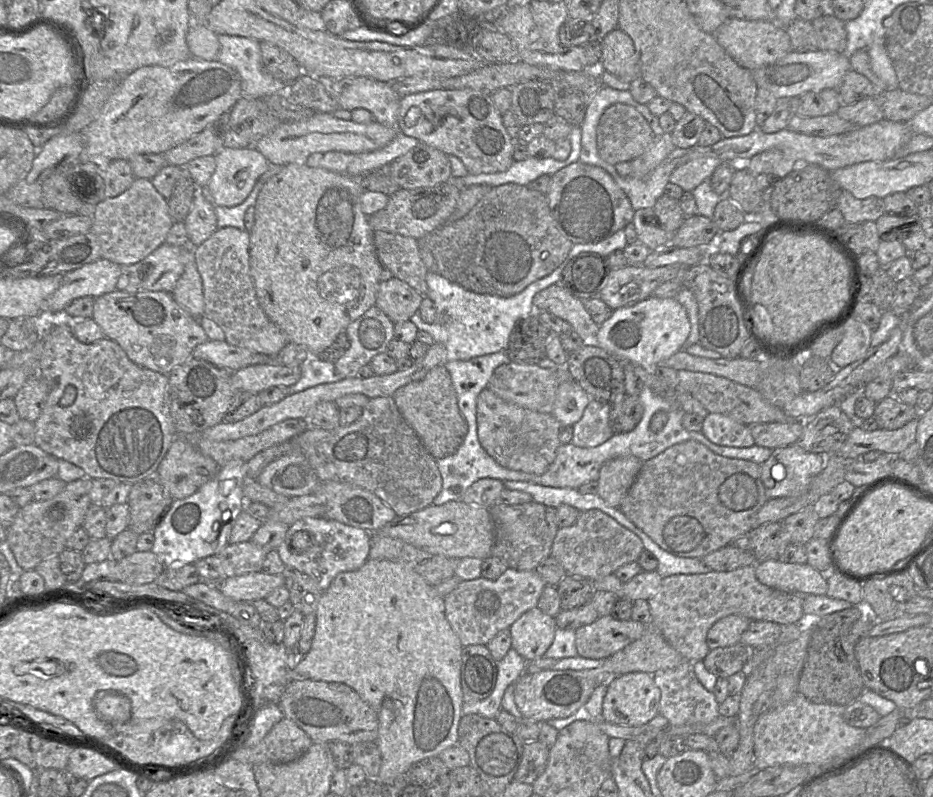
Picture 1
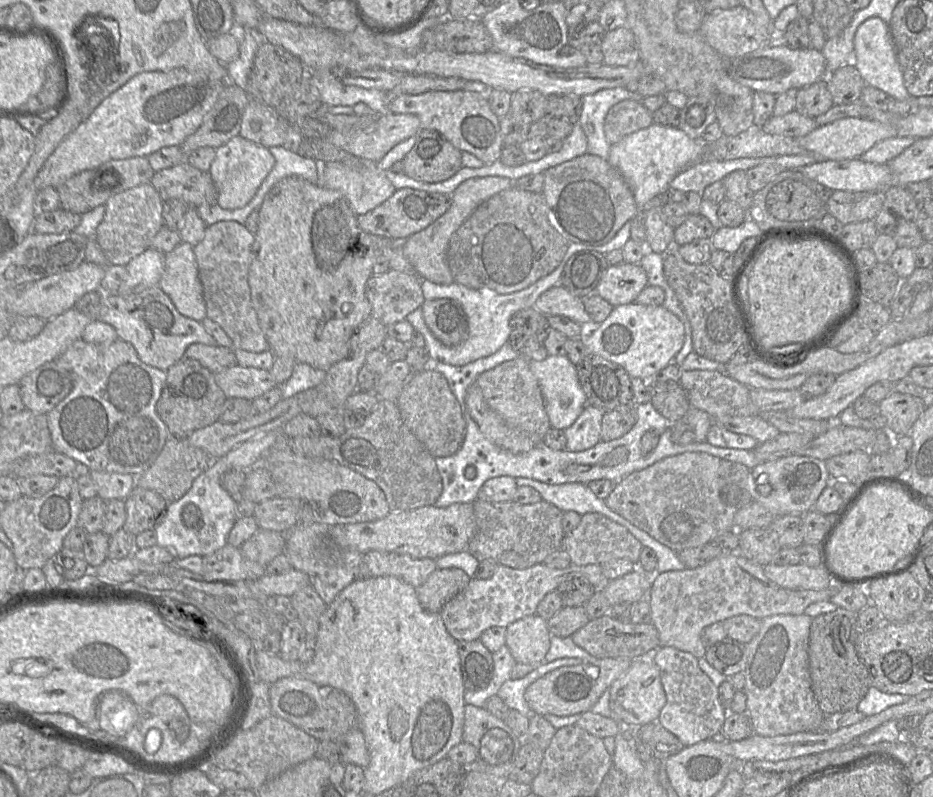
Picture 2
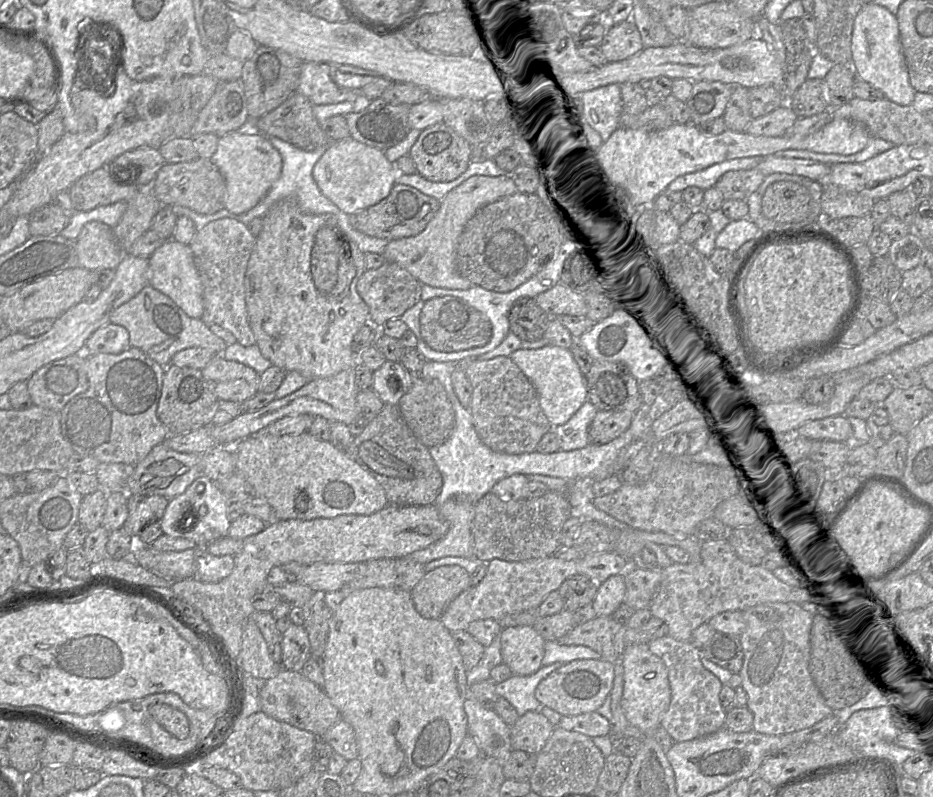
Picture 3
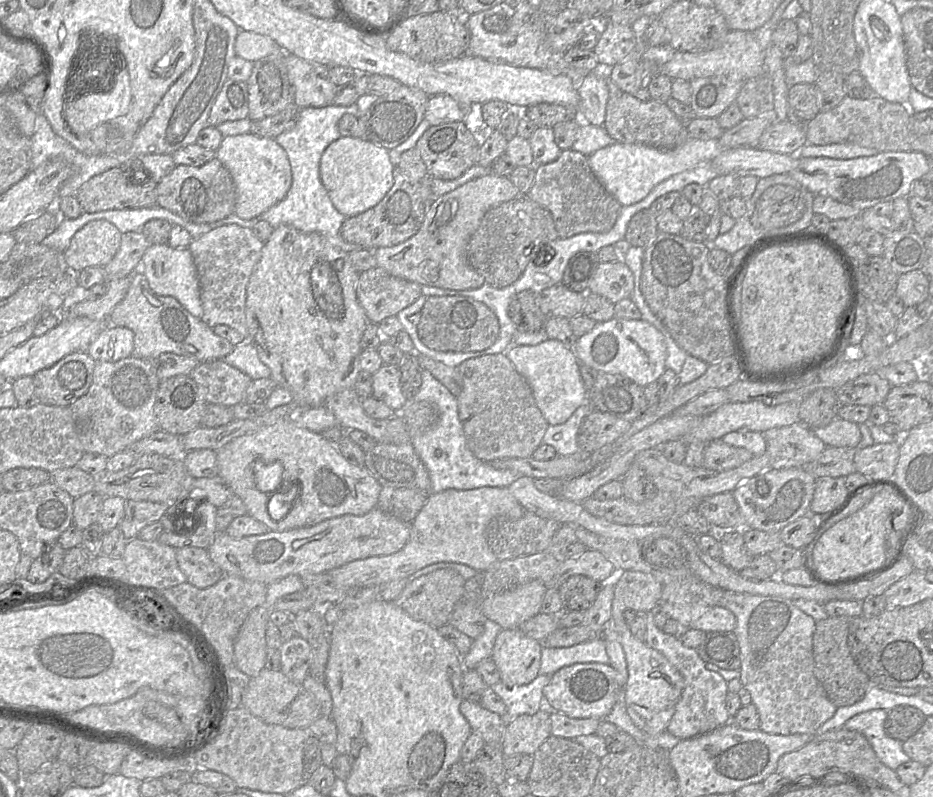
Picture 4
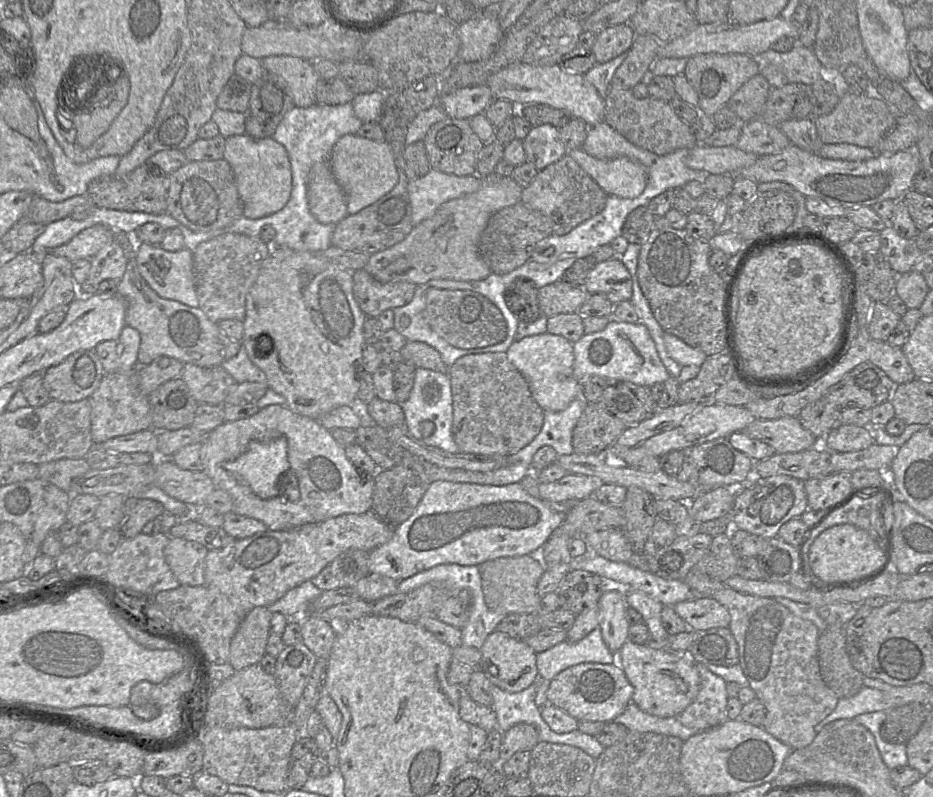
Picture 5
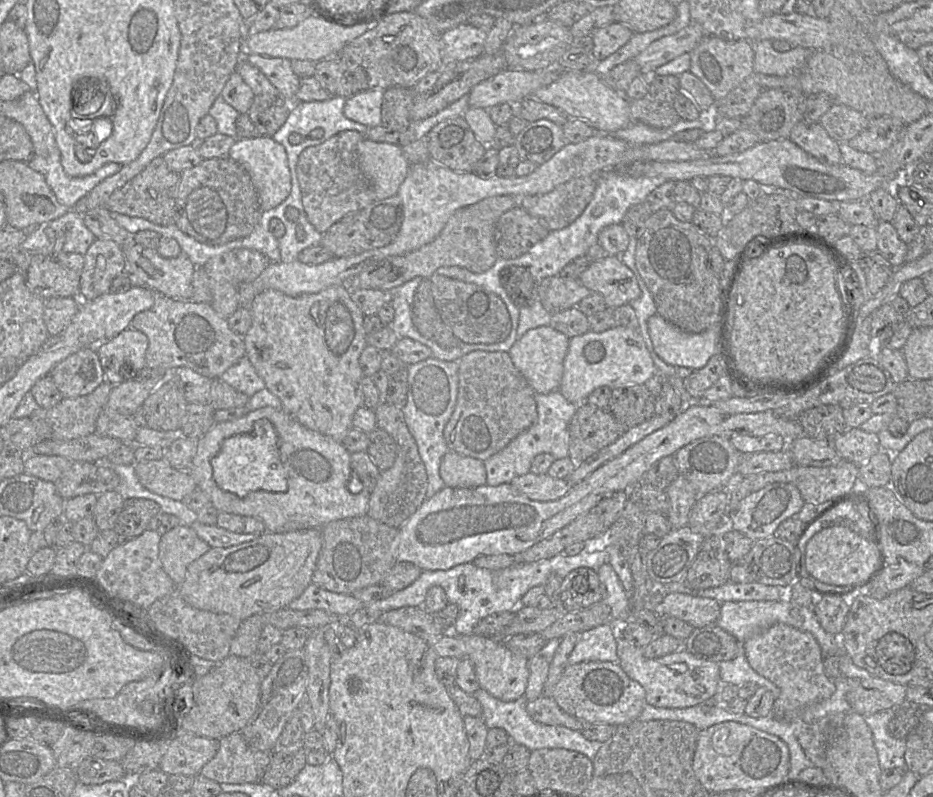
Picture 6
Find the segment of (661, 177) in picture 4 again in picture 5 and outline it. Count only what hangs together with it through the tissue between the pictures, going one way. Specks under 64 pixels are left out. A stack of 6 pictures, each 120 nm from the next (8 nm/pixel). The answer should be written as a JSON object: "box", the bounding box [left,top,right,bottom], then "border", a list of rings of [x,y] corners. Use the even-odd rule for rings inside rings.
{"box":[570,149,647,198],"border":[[[582,149],[570,151],[570,156],[607,195],[636,198],[647,185],[646,170],[626,157],[600,160]]]}

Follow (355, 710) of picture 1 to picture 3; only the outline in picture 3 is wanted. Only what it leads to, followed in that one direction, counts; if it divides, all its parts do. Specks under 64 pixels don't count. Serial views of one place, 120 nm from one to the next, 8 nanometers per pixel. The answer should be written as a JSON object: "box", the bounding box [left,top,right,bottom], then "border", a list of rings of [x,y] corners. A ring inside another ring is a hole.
{"box":[259,668,341,736],"border":[[[282,668],[280,672],[266,680],[259,693],[260,711],[275,720],[286,722],[294,727],[322,736],[341,717],[323,689],[307,679],[301,672]]]}

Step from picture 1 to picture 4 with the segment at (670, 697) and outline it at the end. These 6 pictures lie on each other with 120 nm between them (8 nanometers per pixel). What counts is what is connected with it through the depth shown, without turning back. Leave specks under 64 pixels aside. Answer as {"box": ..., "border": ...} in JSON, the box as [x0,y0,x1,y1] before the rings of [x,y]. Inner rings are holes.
{"box":[644,611,731,740],"border":[[[655,611],[644,614],[646,620],[645,643],[662,653],[679,671],[684,680],[681,697],[666,731],[684,740],[706,734],[729,723],[731,717],[725,708],[728,683],[718,673],[705,668],[704,661],[696,649],[684,646],[679,637],[661,631],[654,622],[654,616]]]}

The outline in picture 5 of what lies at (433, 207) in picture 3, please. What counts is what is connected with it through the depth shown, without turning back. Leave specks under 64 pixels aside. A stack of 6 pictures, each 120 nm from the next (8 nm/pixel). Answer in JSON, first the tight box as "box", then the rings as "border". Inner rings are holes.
{"box":[331,168,414,256],"border":[[[402,168],[398,169],[396,186],[373,204],[356,214],[347,215],[335,225],[331,236],[331,246],[343,250],[366,253],[370,256],[401,242],[414,228],[411,219],[411,205],[408,195],[408,182]]]}

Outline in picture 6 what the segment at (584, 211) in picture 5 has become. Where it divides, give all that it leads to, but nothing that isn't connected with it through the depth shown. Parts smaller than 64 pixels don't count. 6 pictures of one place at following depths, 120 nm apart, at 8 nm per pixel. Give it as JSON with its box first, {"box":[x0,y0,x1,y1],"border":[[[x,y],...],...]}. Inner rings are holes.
{"box":[518,176,596,231],"border":[[[596,176],[574,178],[557,186],[549,193],[521,197],[518,205],[543,222],[550,231],[556,231],[567,227],[583,213],[592,200],[595,189]]]}

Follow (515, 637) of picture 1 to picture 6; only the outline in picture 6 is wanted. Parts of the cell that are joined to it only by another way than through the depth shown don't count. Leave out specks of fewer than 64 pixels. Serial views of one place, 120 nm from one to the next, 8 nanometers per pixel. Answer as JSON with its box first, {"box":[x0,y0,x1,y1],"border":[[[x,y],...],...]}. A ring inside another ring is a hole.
{"box":[459,634,529,702],"border":[[[474,634],[459,637],[465,644],[466,658],[469,659],[474,666],[476,679],[481,689],[487,691],[491,696],[504,702],[514,701],[525,694],[529,678],[527,658],[511,652],[501,640],[496,640]]]}

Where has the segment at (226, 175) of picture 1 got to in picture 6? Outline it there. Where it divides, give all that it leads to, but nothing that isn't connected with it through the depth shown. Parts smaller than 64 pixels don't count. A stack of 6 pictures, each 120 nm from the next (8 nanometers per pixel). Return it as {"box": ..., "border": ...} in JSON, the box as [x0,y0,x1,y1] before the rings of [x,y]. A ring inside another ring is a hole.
{"box":[229,136,291,211],"border":[[[270,136],[237,139],[229,151],[229,158],[241,164],[249,173],[257,191],[262,211],[281,204],[291,192],[291,176],[285,148]]]}

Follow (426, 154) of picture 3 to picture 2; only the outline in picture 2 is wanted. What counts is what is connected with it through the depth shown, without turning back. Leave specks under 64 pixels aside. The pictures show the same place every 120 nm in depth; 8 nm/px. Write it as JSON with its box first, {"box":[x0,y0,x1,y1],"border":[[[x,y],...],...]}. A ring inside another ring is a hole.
{"box":[403,130,462,183],"border":[[[420,130],[412,149],[403,158],[403,173],[409,178],[438,183],[448,180],[462,166],[462,152],[435,130]]]}

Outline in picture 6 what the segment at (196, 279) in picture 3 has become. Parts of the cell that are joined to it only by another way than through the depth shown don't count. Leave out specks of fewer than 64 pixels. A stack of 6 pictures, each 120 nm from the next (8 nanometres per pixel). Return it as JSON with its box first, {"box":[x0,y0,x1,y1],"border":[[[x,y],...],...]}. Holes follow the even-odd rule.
{"box":[122,237,196,301],"border":[[[132,237],[130,243],[122,249],[126,261],[125,272],[134,277],[134,286],[146,286],[155,293],[174,300],[189,301],[191,299],[192,279],[196,267],[185,254],[176,258],[163,258],[156,249],[149,249],[133,242]]]}

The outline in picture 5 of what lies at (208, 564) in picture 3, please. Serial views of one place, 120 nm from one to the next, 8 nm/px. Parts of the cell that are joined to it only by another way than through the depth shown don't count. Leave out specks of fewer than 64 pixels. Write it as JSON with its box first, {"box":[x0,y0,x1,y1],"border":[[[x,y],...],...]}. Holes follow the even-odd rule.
{"box":[164,538,208,585],"border":[[[169,538],[164,549],[165,560],[181,585],[205,585],[205,560],[208,549],[194,541]]]}

